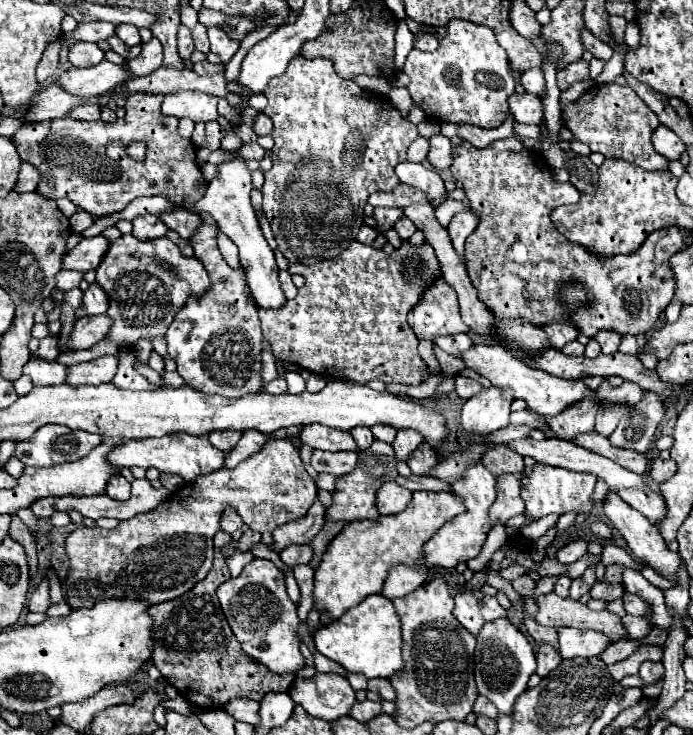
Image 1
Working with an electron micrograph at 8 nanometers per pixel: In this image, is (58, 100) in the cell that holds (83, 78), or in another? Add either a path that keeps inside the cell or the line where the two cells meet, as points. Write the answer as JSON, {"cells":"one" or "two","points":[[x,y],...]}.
{"cells":"two","points":[[53,80],[56,84],[58,84],[60,88],[62,88],[63,91],[66,91],[71,95],[76,95],[85,99],[91,99]]}

